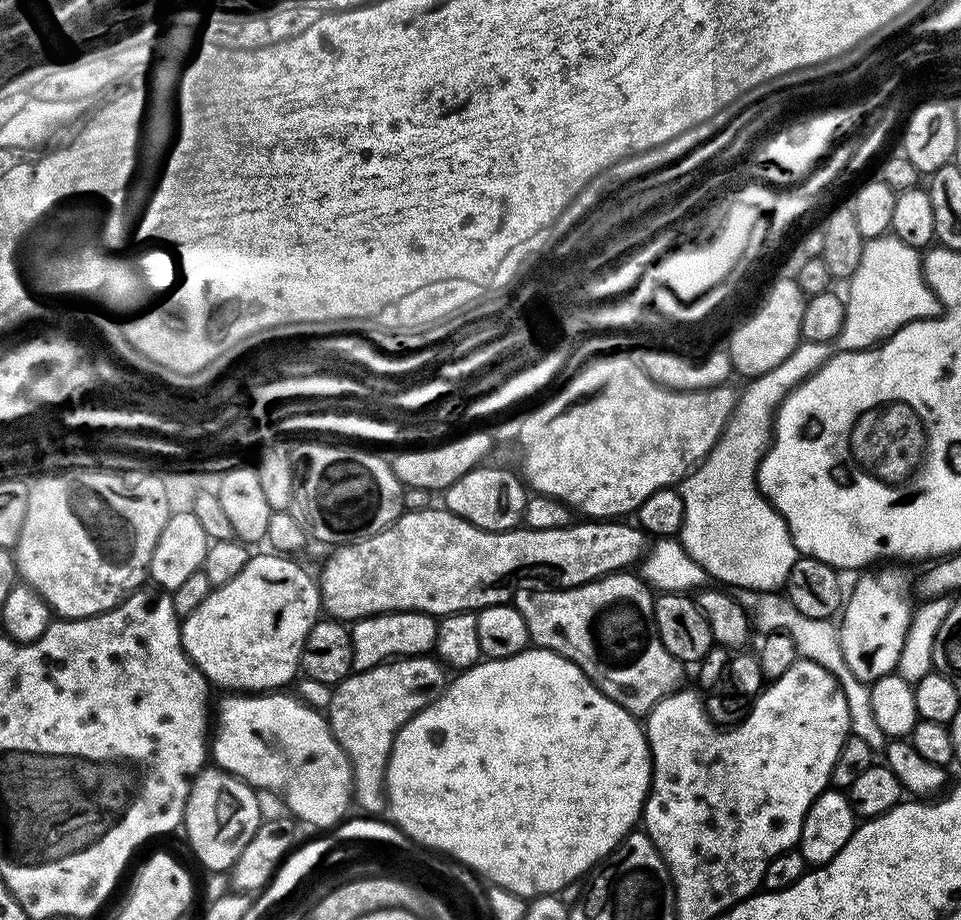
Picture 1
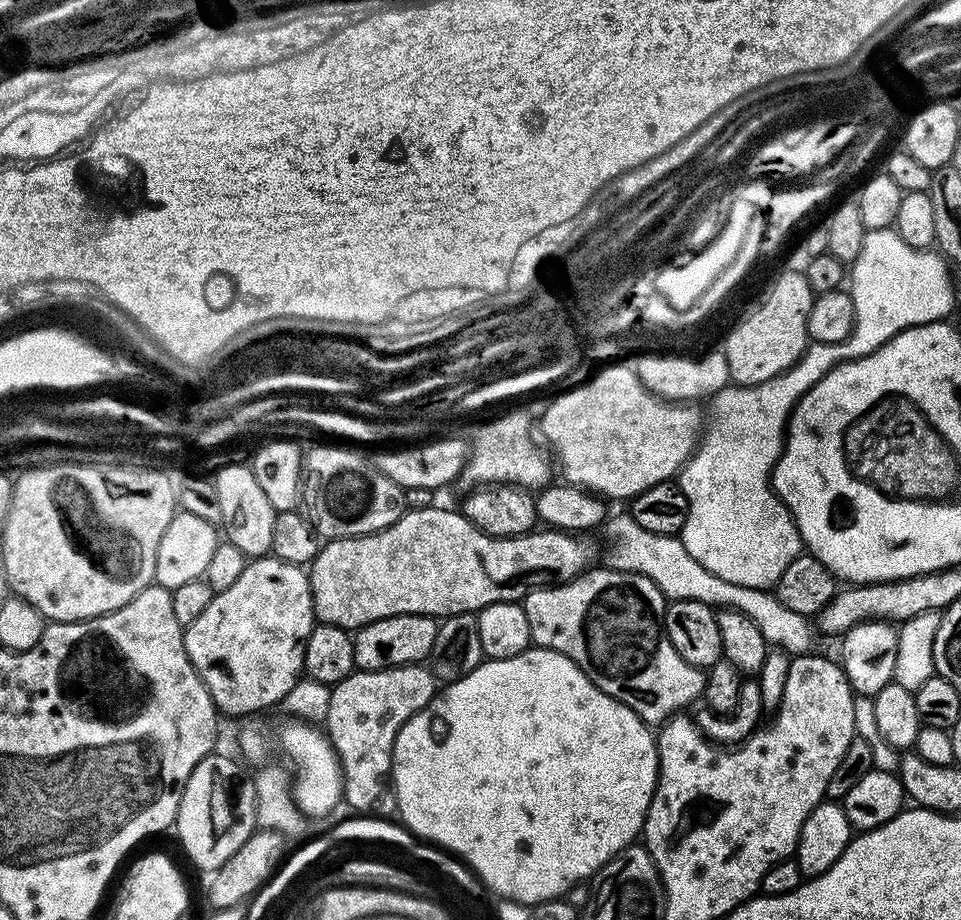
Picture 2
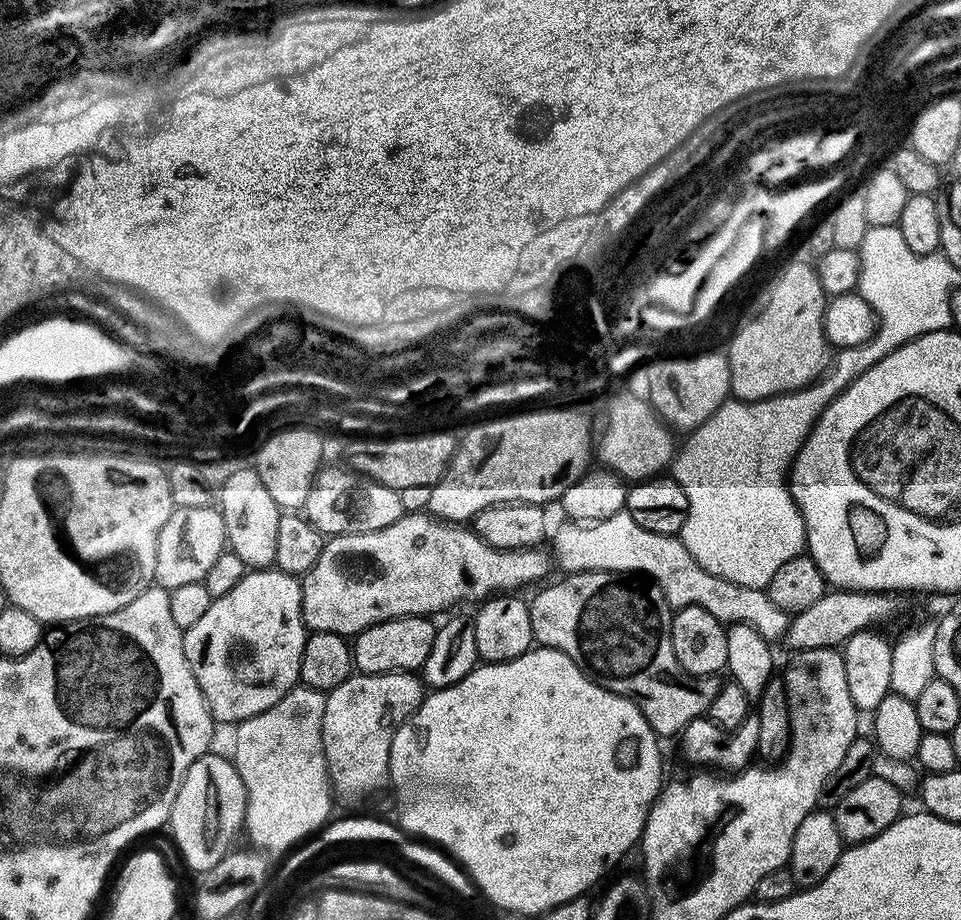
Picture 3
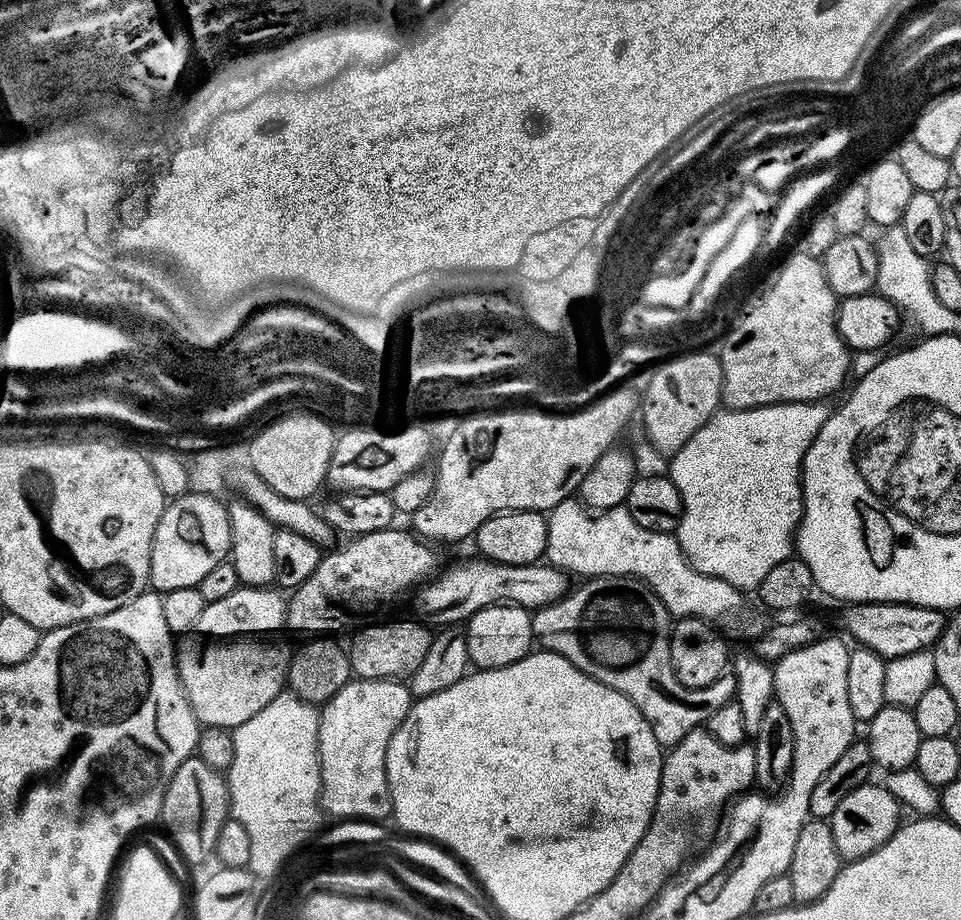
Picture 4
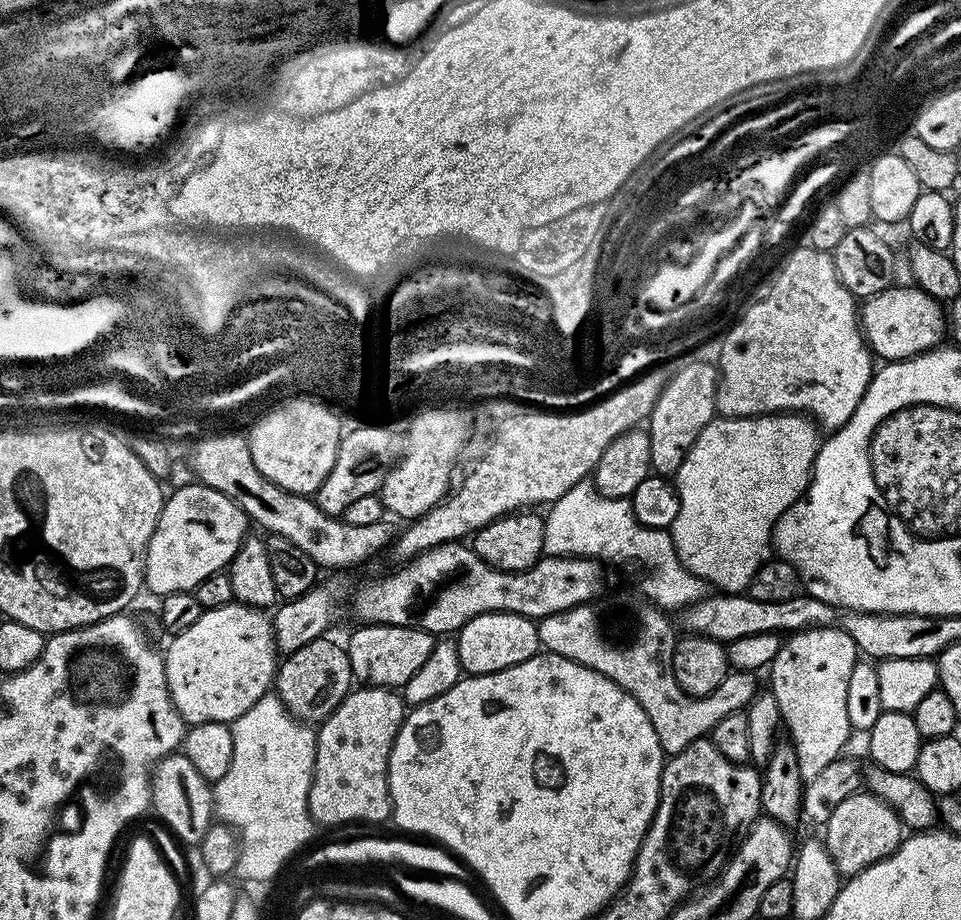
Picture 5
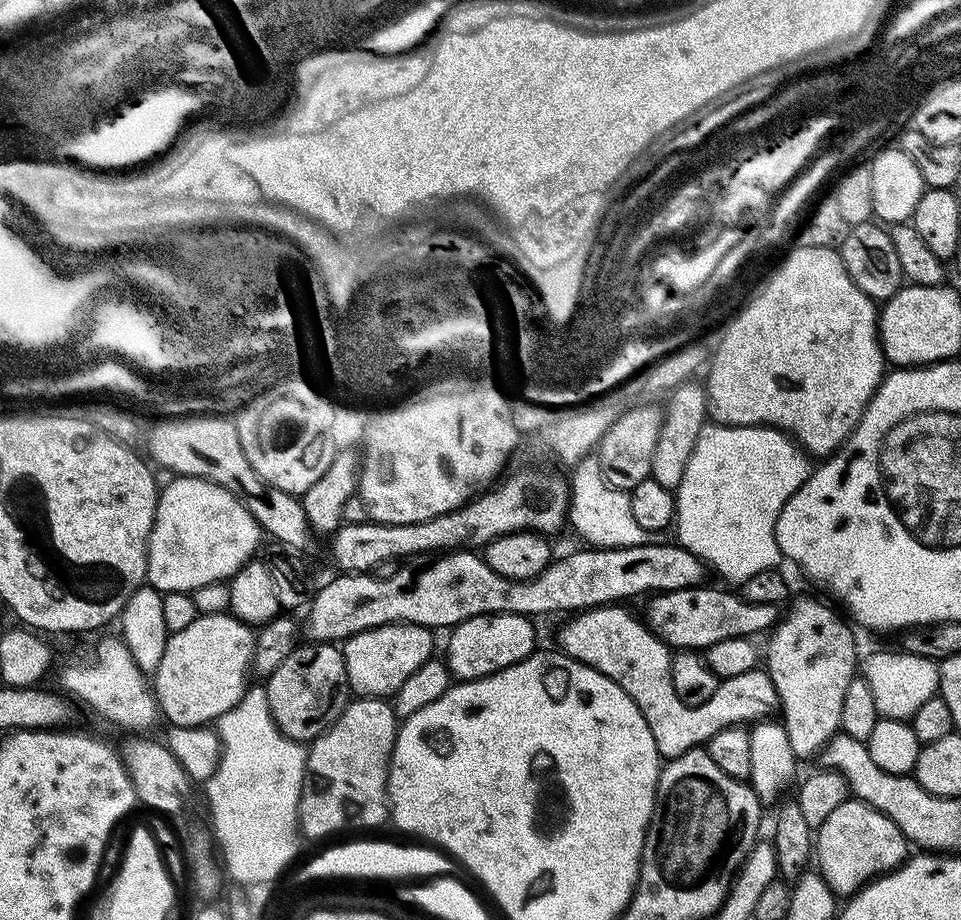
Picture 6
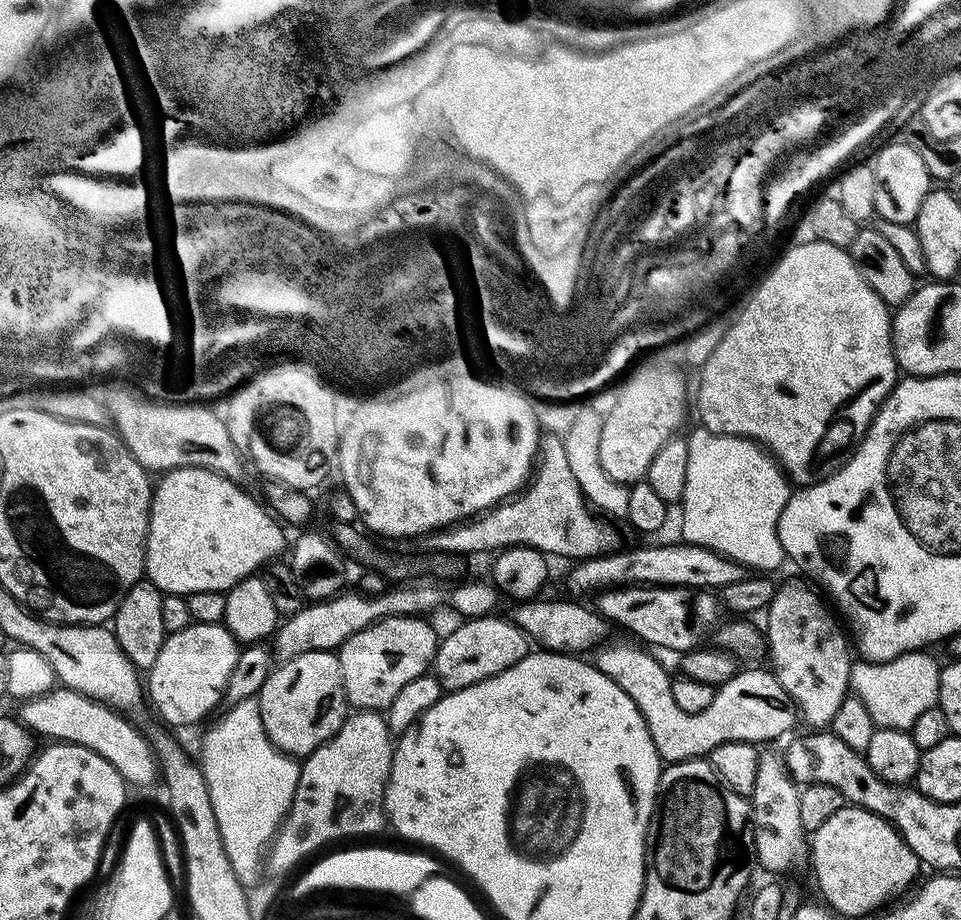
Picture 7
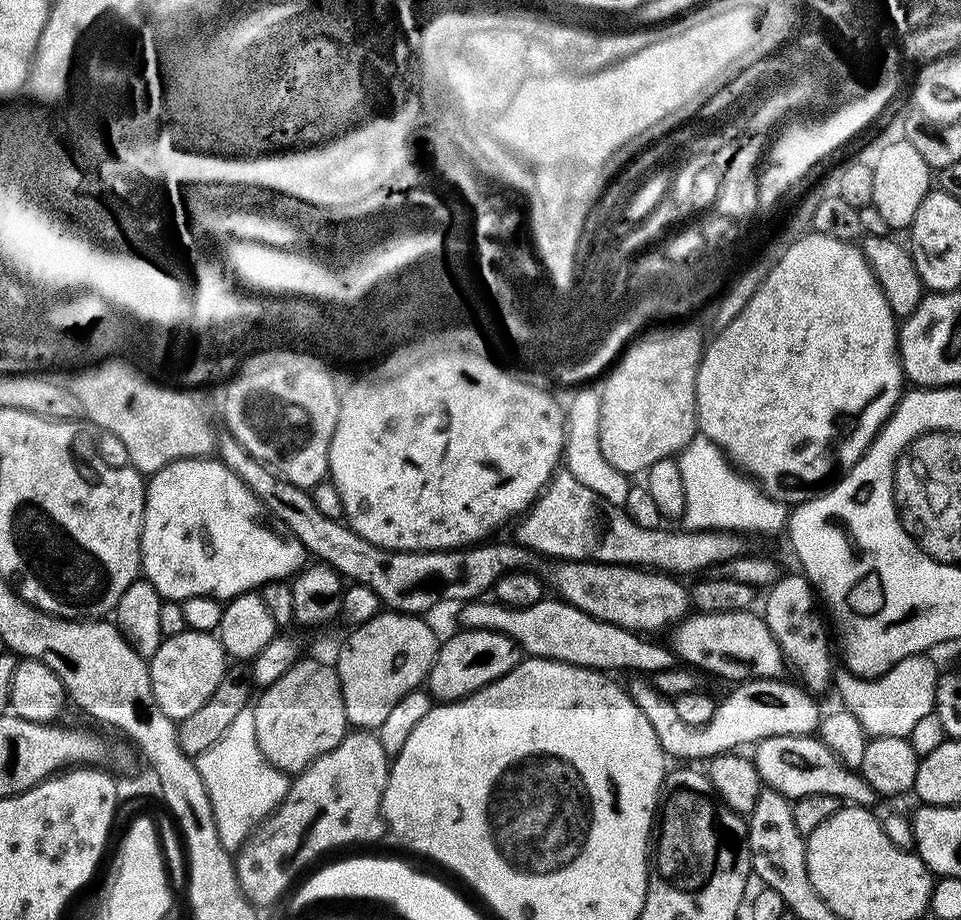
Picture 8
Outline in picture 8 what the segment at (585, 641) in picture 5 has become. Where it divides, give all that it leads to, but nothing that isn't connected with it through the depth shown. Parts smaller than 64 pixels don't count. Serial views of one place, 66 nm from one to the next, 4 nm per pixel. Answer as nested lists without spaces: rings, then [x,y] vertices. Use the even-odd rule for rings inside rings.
[[[632,678],[629,684],[626,684],[626,691],[632,700],[646,714],[646,722],[654,726],[654,734],[658,734],[658,742],[662,746],[665,757],[676,759],[676,762],[708,762],[713,756],[720,753],[731,753],[739,749],[739,744],[755,745],[766,738],[774,738],[782,734],[794,734],[795,736],[810,736],[819,729],[822,719],[822,711],[816,705],[817,697],[809,692],[807,688],[799,683],[787,684],[787,679],[777,678],[774,680],[745,680],[737,683],[736,688],[729,694],[725,700],[721,699],[714,710],[714,718],[710,718],[702,726],[690,726],[678,718],[678,710],[675,703],[669,697],[663,696],[651,682],[644,678]]]

